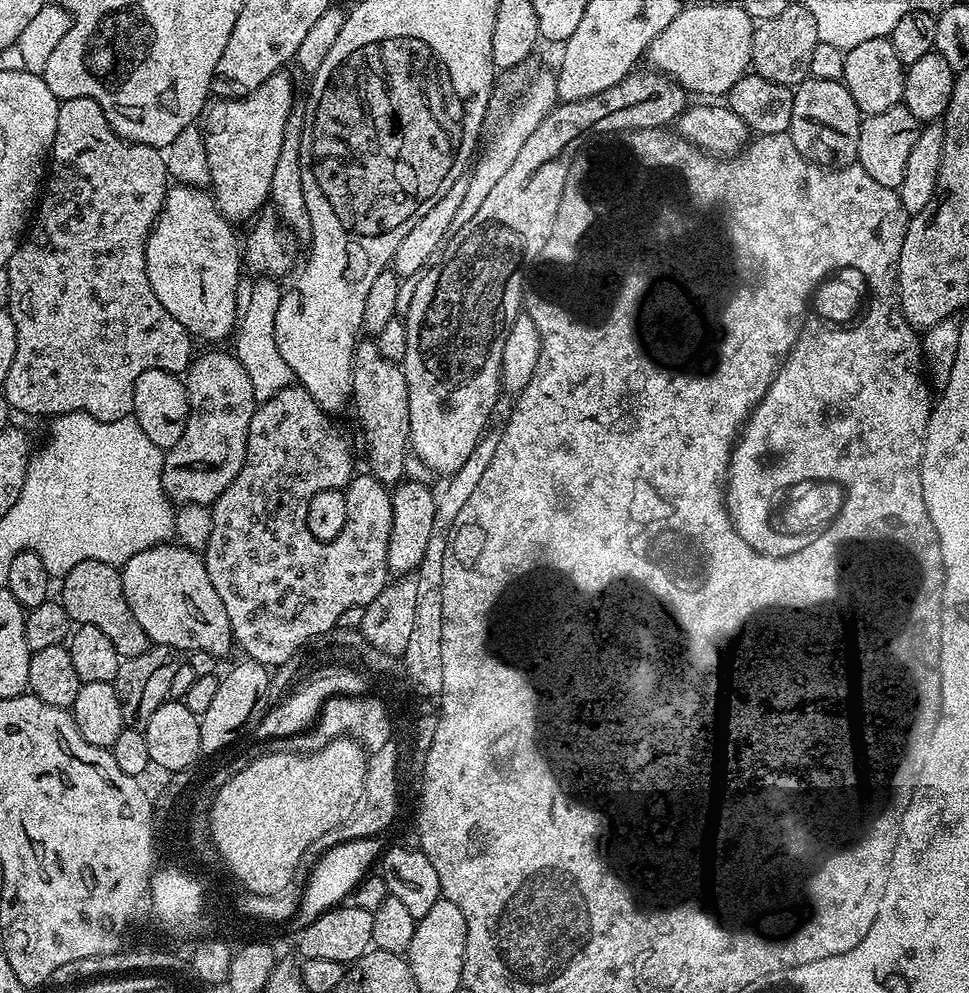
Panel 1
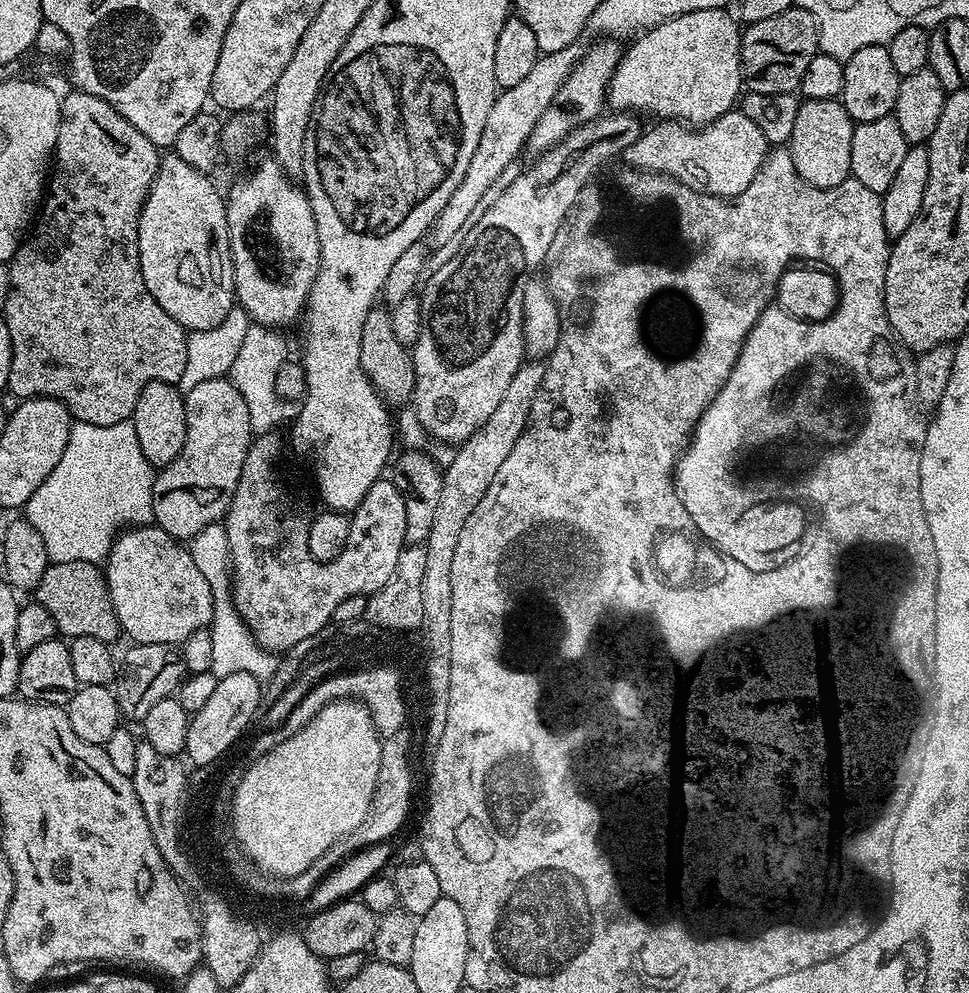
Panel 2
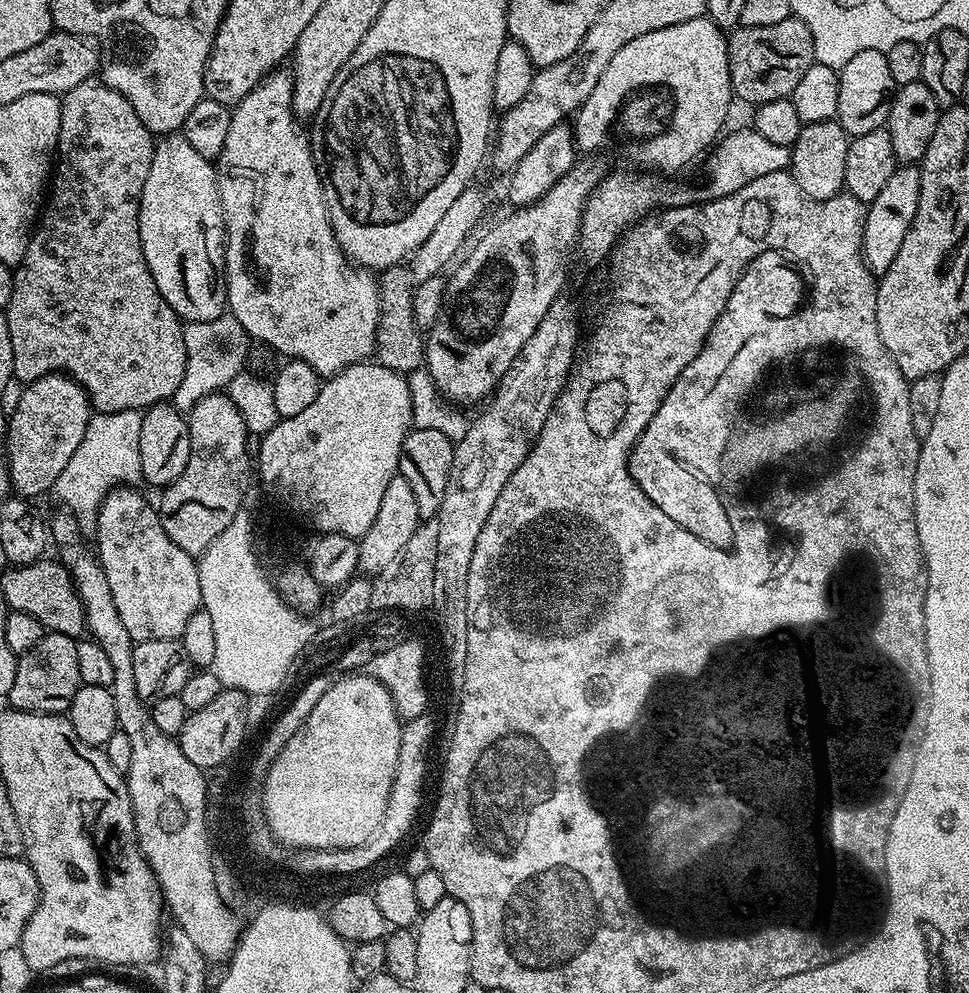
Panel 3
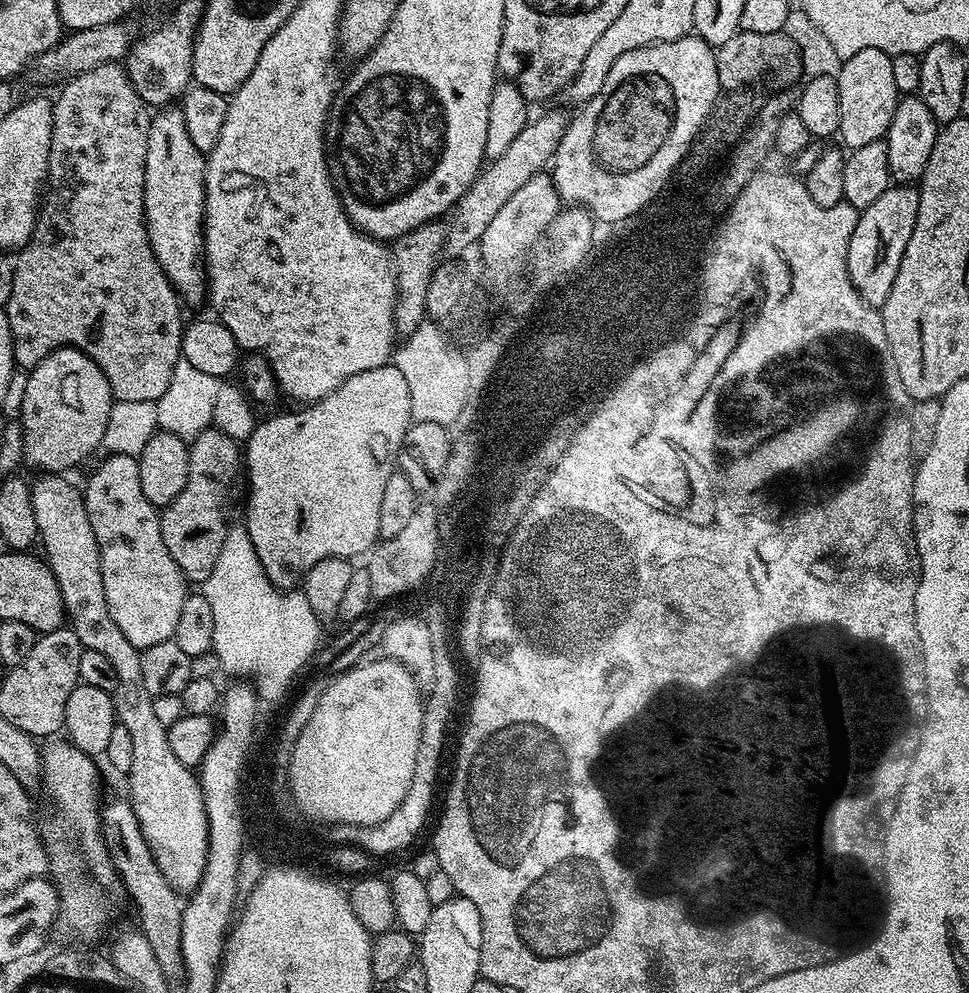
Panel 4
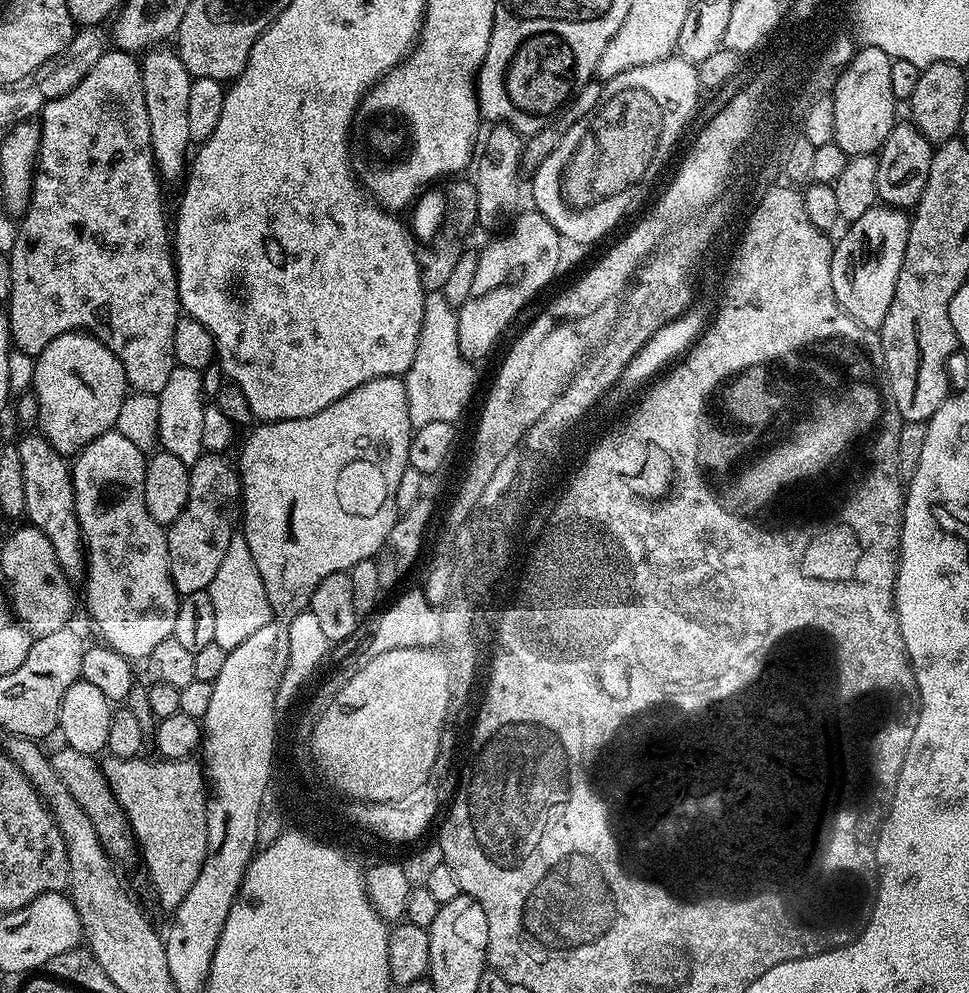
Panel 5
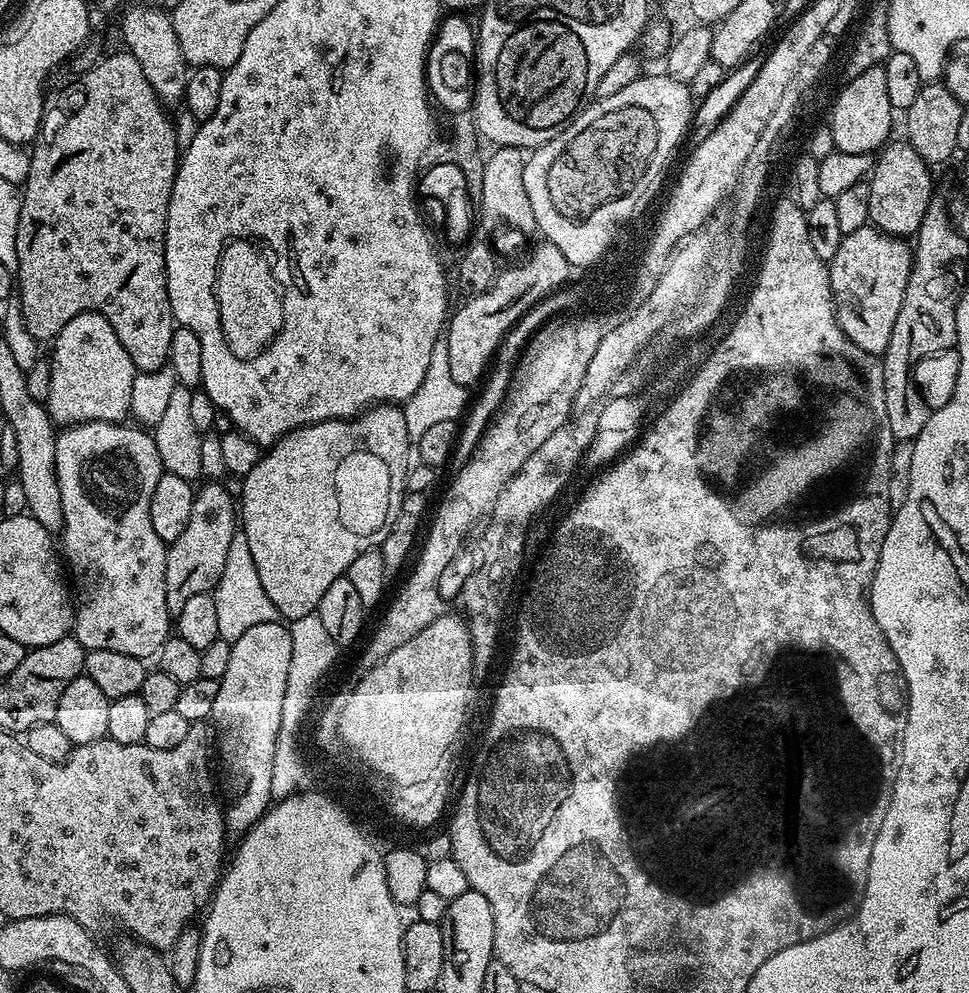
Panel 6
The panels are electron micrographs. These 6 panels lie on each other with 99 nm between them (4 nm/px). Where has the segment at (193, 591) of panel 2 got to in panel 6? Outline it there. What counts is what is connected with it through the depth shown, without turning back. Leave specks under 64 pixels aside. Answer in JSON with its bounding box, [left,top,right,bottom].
[54,422,170,658]

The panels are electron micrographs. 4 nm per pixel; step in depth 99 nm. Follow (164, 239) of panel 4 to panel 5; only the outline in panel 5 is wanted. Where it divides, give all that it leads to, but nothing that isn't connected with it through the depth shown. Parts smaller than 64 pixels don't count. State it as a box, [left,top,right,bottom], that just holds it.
[140,46,194,181]

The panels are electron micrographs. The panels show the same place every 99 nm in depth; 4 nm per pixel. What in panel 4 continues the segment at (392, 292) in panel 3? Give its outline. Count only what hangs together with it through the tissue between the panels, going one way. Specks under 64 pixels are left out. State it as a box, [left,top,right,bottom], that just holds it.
[391,222,445,338]

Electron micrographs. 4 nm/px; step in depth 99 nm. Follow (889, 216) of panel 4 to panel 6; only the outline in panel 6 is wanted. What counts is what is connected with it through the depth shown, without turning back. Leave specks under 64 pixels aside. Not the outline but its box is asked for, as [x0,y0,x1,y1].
[828,226,913,354]

